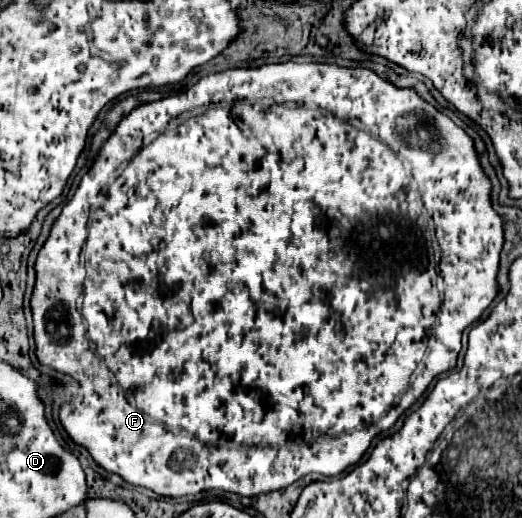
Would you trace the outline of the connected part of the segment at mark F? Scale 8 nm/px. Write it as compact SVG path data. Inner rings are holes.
M278 62L278 64L262 64L262 66L256 66L256 68L234 68L234 70L224 70L224 72L216 72L216 74L210 74L210 76L204 76L204 78L200 78L200 80L198 80L198 82L196 82L196 84L194 84L194 86L192 86L192 88L190 88L190 90L188 90L188 92L184 92L184 94L174 94L174 96L168 96L168 98L162 98L162 100L156 100L156 102L144 102L144 104L140 104L140 106L136 106L136 108L134 108L134 110L132 110L132 112L130 112L130 114L126 114L126 116L124 116L124 118L122 118L122 120L120 120L120 122L118 122L118 126L116 126L116 128L114 128L114 132L112 132L112 136L110 136L110 138L108 138L108 140L106 140L106 142L104 142L104 146L102 146L102 150L100 150L100 154L98 154L98 158L96 158L96 160L94 160L94 164L92 164L92 166L90 166L90 170L89 170L89 171L88 171L88 172L87 172L87 173L86 173L86 174L85 174L85 175L84 175L84 176L83 176L83 178L82 178L82 179L81 179L81 180L82 180L82 181L80 181L80 183L79 183L79 185L78 185L78 188L77 188L77 189L76 189L76 191L75 191L75 193L74 193L74 195L73 195L73 196L72 196L72 198L71 198L71 199L70 199L70 200L69 200L69 201L68 201L68 202L66 202L66 204L64 204L64 208L62 208L62 212L60 212L60 216L58 216L58 218L56 218L56 220L54 220L54 224L52 224L52 228L50 228L50 236L48 236L48 238L46 238L46 242L44 242L44 244L42 244L42 248L40 248L40 252L38 252L38 258L36 258L36 264L34 264L34 270L36 270L36 284L34 284L34 292L32 292L32 298L30 298L30 306L32 306L32 320L34 320L34 342L36 342L36 358L38 358L38 362L40 362L40 364L42 364L42 366L48 366L48 368L52 368L52 370L58 370L58 372L62 372L62 374L68 374L68 376L72 376L72 378L74 378L74 380L76 380L76 382L78 382L78 392L74 392L74 394L72 394L72 398L70 398L70 400L68 400L68 402L64 402L64 404L62 404L62 406L60 406L60 422L62 422L62 426L64 426L64 428L66 428L66 432L68 432L68 434L70 434L70 438L72 438L72 440L74 440L74 442L76 442L76 444L80 444L80 446L84 446L84 448L86 448L86 450L88 450L88 452L90 452L90 456L92 456L92 458L94 458L94 462L98 462L98 466L102 466L102 468L104 468L104 470L108 470L108 472L114 472L114 474L118 474L118 476L120 476L120 478L122 478L122 480L126 480L126 482L128 482L128 484L134 484L134 486L142 486L142 488L148 488L148 490L152 490L152 492L156 492L156 494L158 494L158 496L168 496L168 498L182 498L182 496L194 496L194 494L198 494L198 492L204 492L204 490L226 490L226 492L234 492L234 494L240 494L240 496L258 496L258 494L264 494L264 492L272 492L272 490L280 490L280 488L286 488L286 486L290 486L290 484L292 484L292 482L296 482L296 480L300 480L300 478L302 478L302 476L306 476L306 474L310 474L310 472L316 472L316 474L322 474L322 476L336 476L336 474L340 474L340 472L342 472L342 470L344 470L344 468L348 468L348 466L352 466L352 464L356 464L356 462L358 462L358 460L360 460L360 458L362 458L362 454L364 454L364 452L366 452L366 450L368 450L368 446L370 446L370 442L372 442L372 440L374 440L374 438L376 438L376 436L378 436L378 434L382 434L382 432L386 432L386 430L390 430L390 428L392 428L392 426L394 426L394 424L396 424L396 420L398 420L398 418L400 418L400 416L402 416L402 414L404 414L404 412L406 412L406 410L408 410L408 408L410 408L410 406L412 406L412 404L414 404L414 402L416 402L416 400L418 400L418 398L420 398L420 396L422 396L422 394L424 394L424 390L426 390L426 388L428 388L428 384L430 384L430 382L432 382L432 380L434 380L434 376L438 376L438 374L442 374L442 372L448 372L448 370L452 370L452 368L454 368L454 366L456 366L456 358L458 358L458 352L460 352L460 348L462 348L462 344L460 344L460 340L462 340L462 332L464 332L464 328L466 328L466 326L470 326L470 324L472 324L472 322L476 322L476 320L478 320L478 318L480 318L480 316L482 316L482 312L484 312L484 310L486 310L486 308L488 308L488 306L490 306L490 304L492 304L492 300L494 300L494 298L496 298L496 294L498 294L498 292L500 292L500 284L498 284L498 262L500 262L500 252L502 252L502 246L504 246L504 218L502 218L502 216L500 216L500 214L498 214L498 212L496 212L496 210L494 210L494 208L492 208L492 198L490 198L490 196L492 196L492 184L490 184L490 178L488 178L488 176L486 176L486 174L484 174L484 170L482 170L482 166L480 166L480 160L478 160L478 152L476 152L476 148L474 148L474 140L472 140L472 138L470 138L470 136L468 136L468 134L466 134L466 132L464 132L464 130L462 130L462 128L460 128L460 126L456 126L456 124L454 124L454 122L452 122L452 120L450 120L450 118L448 118L448 116L446 116L446 114L442 114L442 112L440 112L440 110L436 110L436 108L434 108L434 106L432 106L432 104L428 104L428 102L426 102L426 100L422 100L422 98L420 98L420 96L418 96L418 92L416 92L416 90L414 90L414 88L396 88L396 86L394 86L394 84L392 84L392 82L390 82L390 80L384 80L384 78L380 78L380 76L378 76L378 74L376 74L376 72L372 72L372 70L368 70L368 68L344 68L344 66L338 66L338 64L314 64L314 62L306 62L306 64L300 64L300 62ZM84 238L86 238L86 250L84 250L84 254L86 254L86 272L84 272L84 266L82 266L82 246L84 246ZM82 282L84 282L84 300L88 300L88 302L82 302L82 312L80 312L80 298L82 298Z

